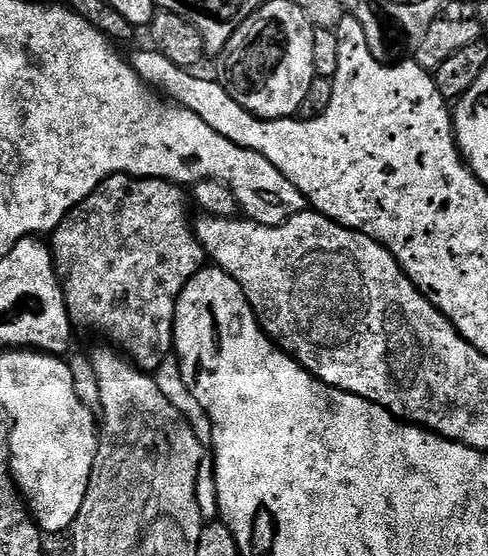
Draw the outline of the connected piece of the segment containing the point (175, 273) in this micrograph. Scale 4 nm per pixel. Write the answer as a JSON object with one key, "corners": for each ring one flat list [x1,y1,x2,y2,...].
{"corners":[[111,175,95,189,91,195,78,203,60,221,60,225,52,233,52,254,54,256,54,268,58,271,58,280,64,293,66,308,70,314,70,322,75,328,87,327,90,331,103,331,109,342,121,354,125,355,135,367,139,367,147,373,157,372,158,366,171,354,174,345,174,314,180,293,192,281,197,271,201,271,207,262,206,251,200,245,200,241,194,235,192,218,190,219,190,207,188,195,177,183,170,183,167,179,137,179,134,175]]}

